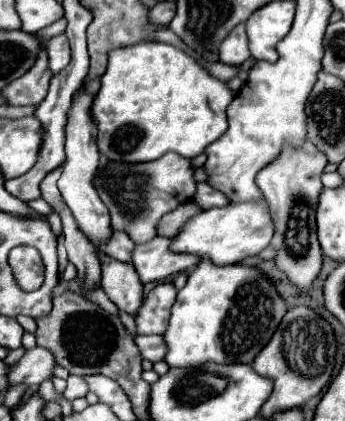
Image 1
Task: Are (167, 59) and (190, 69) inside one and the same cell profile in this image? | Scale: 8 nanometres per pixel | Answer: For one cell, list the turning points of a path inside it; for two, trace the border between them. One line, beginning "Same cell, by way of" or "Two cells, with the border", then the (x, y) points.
Same cell, by way of (180, 60)

